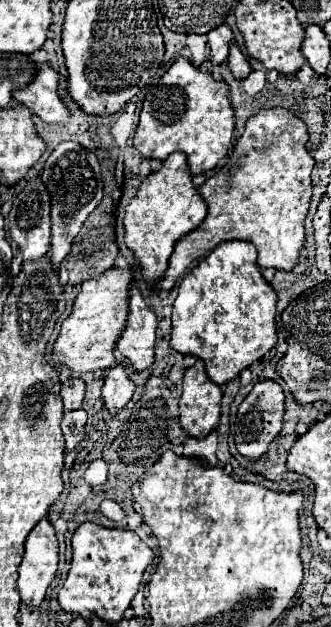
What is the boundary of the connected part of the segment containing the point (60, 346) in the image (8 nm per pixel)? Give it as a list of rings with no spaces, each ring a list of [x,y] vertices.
[[[110,268],[102,276],[82,284],[80,294],[74,300],[72,314],[62,322],[58,340],[52,348],[52,360],[56,364],[66,366],[70,372],[94,372],[116,364],[114,346],[126,324],[128,284],[132,278],[132,270],[128,268]]]

